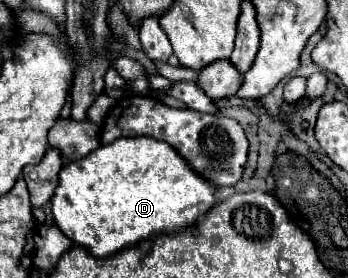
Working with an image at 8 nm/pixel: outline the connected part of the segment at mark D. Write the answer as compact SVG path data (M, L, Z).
M142 135L120 137L110 145L102 145L84 159L66 165L58 177L60 183L52 197L56 225L64 231L64 235L86 247L94 257L110 257L122 249L138 245L154 233L180 233L216 205L216 187L196 175L172 145Z

